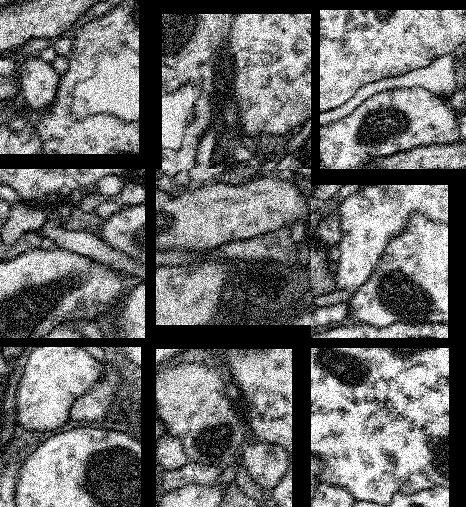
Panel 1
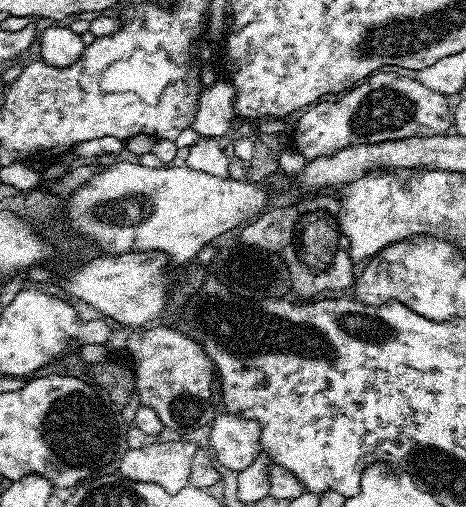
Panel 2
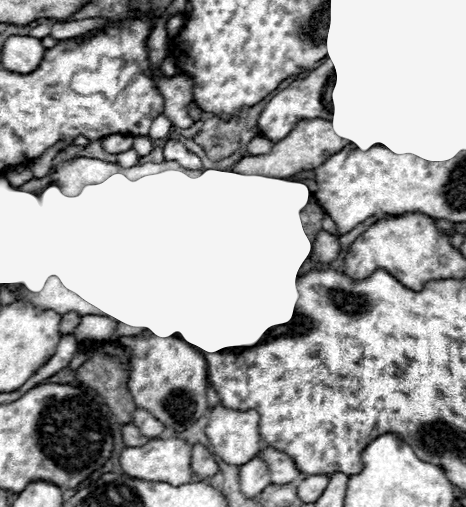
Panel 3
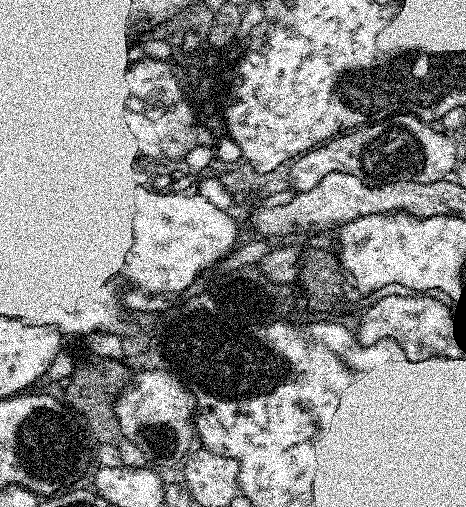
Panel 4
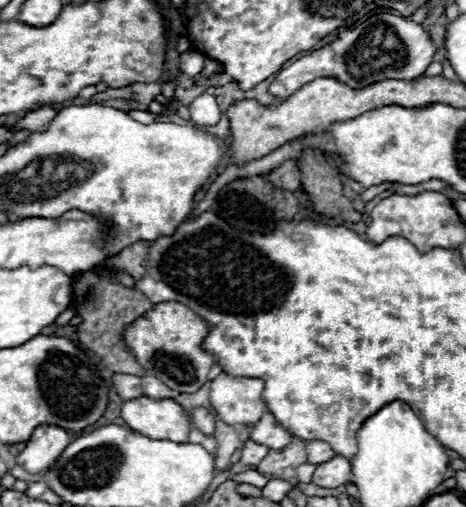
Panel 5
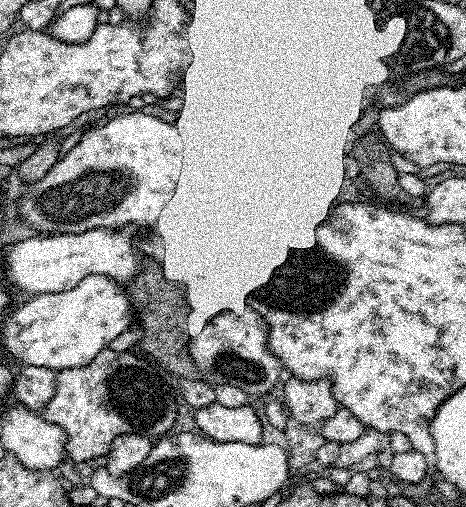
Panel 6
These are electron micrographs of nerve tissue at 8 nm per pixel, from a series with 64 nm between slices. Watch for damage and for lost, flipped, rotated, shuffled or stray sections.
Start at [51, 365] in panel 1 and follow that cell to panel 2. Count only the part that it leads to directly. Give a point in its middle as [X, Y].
[36, 328]

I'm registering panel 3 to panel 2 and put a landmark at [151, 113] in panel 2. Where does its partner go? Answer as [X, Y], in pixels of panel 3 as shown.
[120, 112]

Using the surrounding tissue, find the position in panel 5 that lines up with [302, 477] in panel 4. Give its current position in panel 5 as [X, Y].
[327, 385]

